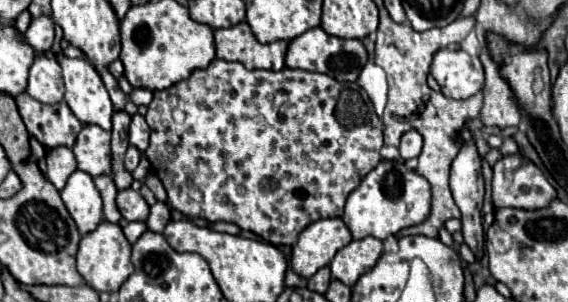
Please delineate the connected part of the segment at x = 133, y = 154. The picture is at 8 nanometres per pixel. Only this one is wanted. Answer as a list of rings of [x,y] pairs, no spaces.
[[[129,146],[127,154],[125,154],[125,170],[133,172],[137,168],[137,164],[139,164],[139,158],[141,158],[141,152],[135,146]]]

